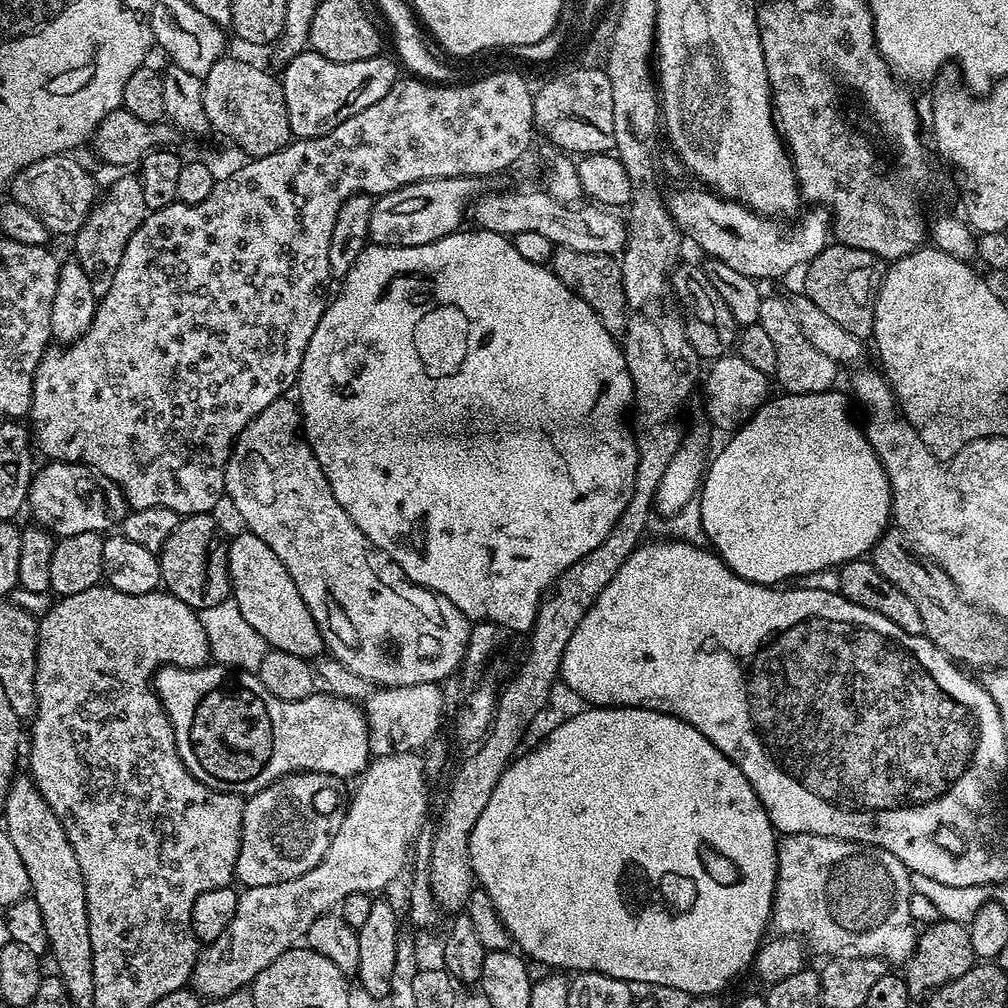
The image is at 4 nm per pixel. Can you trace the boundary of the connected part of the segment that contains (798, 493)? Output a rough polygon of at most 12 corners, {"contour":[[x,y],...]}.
{"contour":[[836,390],[769,399],[700,524],[743,580],[871,553],[892,487]]}

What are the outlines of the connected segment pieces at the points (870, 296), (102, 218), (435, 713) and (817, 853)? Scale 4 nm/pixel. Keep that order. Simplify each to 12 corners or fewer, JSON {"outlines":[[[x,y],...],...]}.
{"outlines":[[[829,243],[806,265],[803,295],[867,341],[885,261]],[[139,175],[120,176],[74,234],[97,298],[148,217]],[[440,684],[363,701],[373,757],[420,750],[444,720]],[[781,835],[771,927],[828,954],[911,960],[908,867]]]}

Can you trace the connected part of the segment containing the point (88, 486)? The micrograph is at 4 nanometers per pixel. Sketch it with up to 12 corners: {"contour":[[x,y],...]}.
{"contour":[[45,463],[27,511],[59,538],[107,533],[130,511],[87,464]]}

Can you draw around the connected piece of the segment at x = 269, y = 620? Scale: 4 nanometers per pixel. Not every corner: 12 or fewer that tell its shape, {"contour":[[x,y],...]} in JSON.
{"contour":[[247,530],[228,544],[231,595],[272,648],[326,648],[278,554]]}

